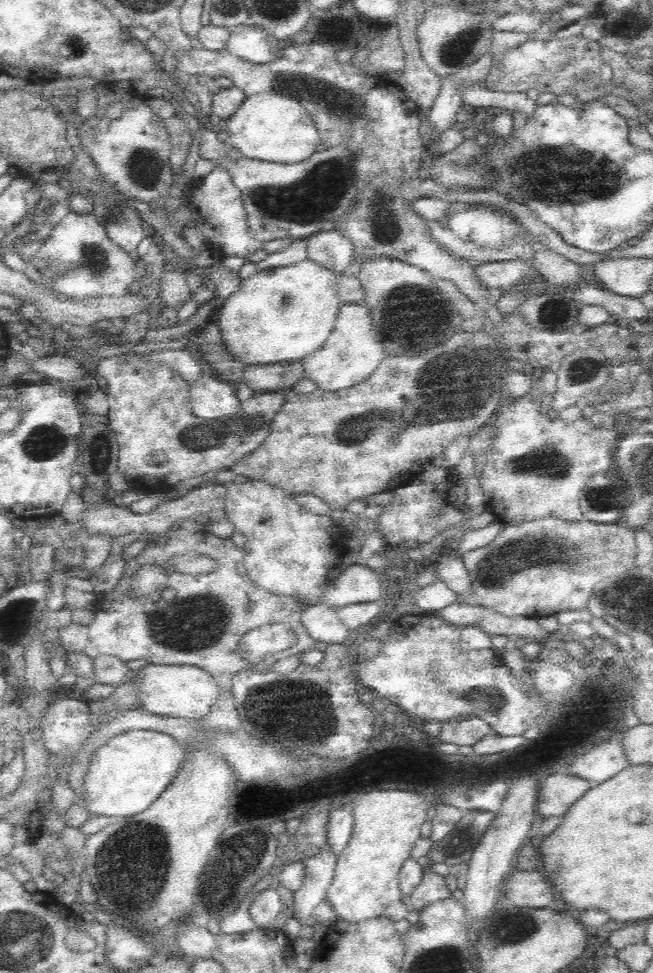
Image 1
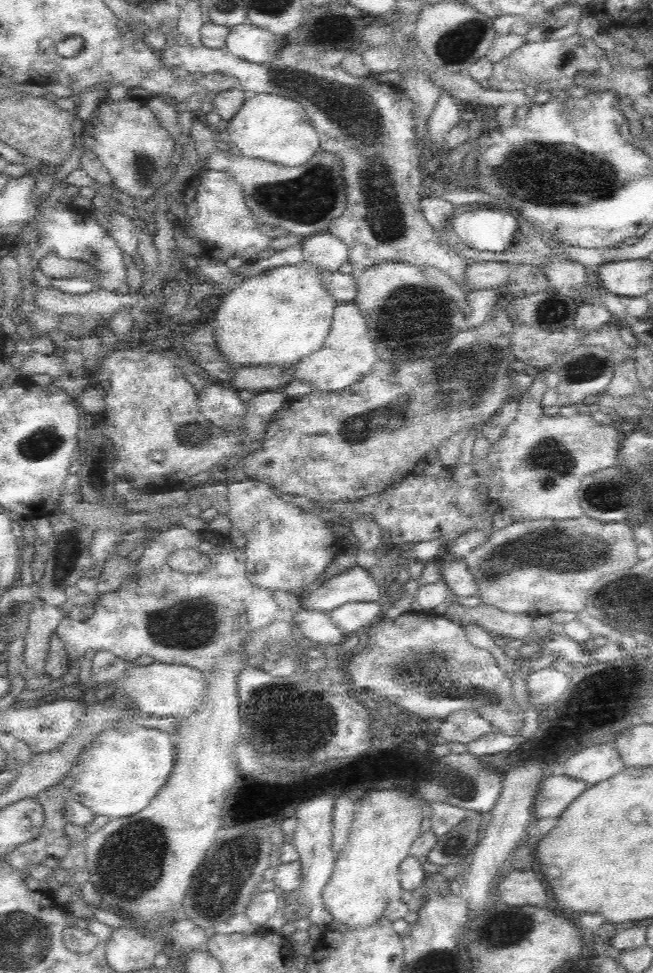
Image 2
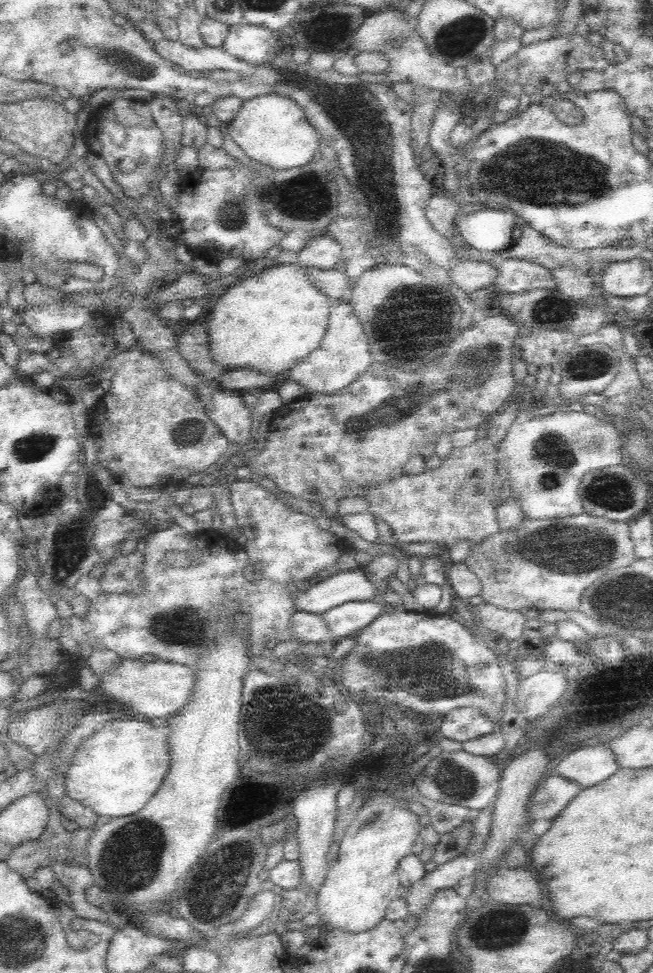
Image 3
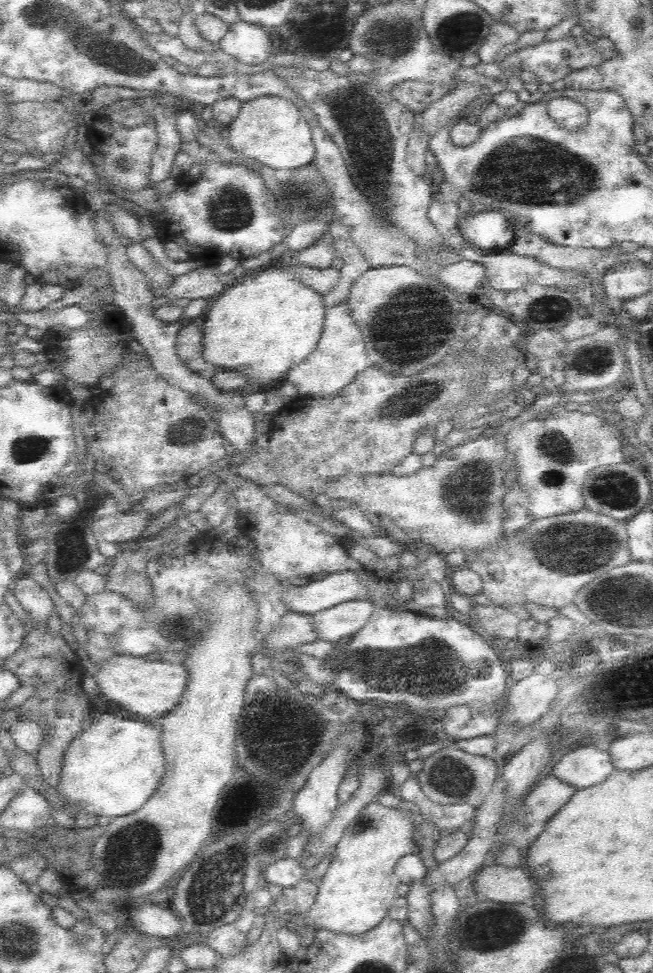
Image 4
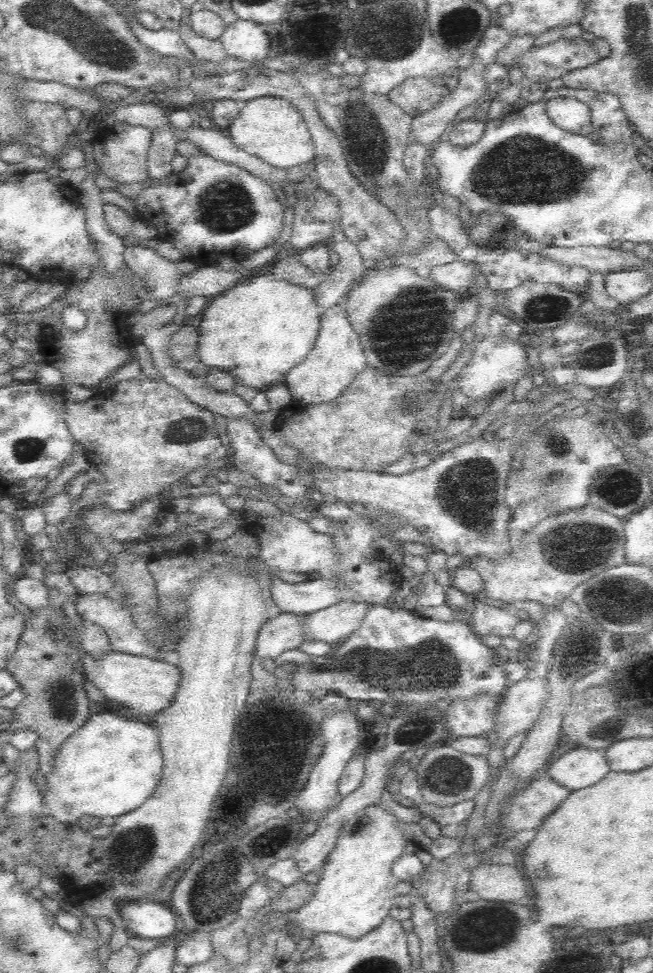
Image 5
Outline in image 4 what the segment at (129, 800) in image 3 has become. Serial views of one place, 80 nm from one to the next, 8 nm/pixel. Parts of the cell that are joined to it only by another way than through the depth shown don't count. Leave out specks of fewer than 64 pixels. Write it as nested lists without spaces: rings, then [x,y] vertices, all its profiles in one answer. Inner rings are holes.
[[[102,714],[94,720],[90,728],[85,727],[72,742],[66,746],[62,760],[62,770],[56,789],[62,795],[60,805],[51,805],[52,822],[64,828],[75,827],[74,816],[84,810],[90,814],[105,817],[122,817],[136,812],[157,789],[164,774],[164,754],[160,744],[160,730],[152,724],[144,724],[138,720],[126,720],[114,714]]]

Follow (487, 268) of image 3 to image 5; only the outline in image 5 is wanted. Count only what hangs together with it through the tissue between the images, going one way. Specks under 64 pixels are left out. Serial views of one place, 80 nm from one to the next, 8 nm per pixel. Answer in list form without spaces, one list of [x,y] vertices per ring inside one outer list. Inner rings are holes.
[[[457,258],[454,262],[432,268],[428,278],[432,279],[438,287],[460,295],[468,292],[471,288],[475,288],[474,275],[477,273],[478,270],[476,270],[474,263]]]

